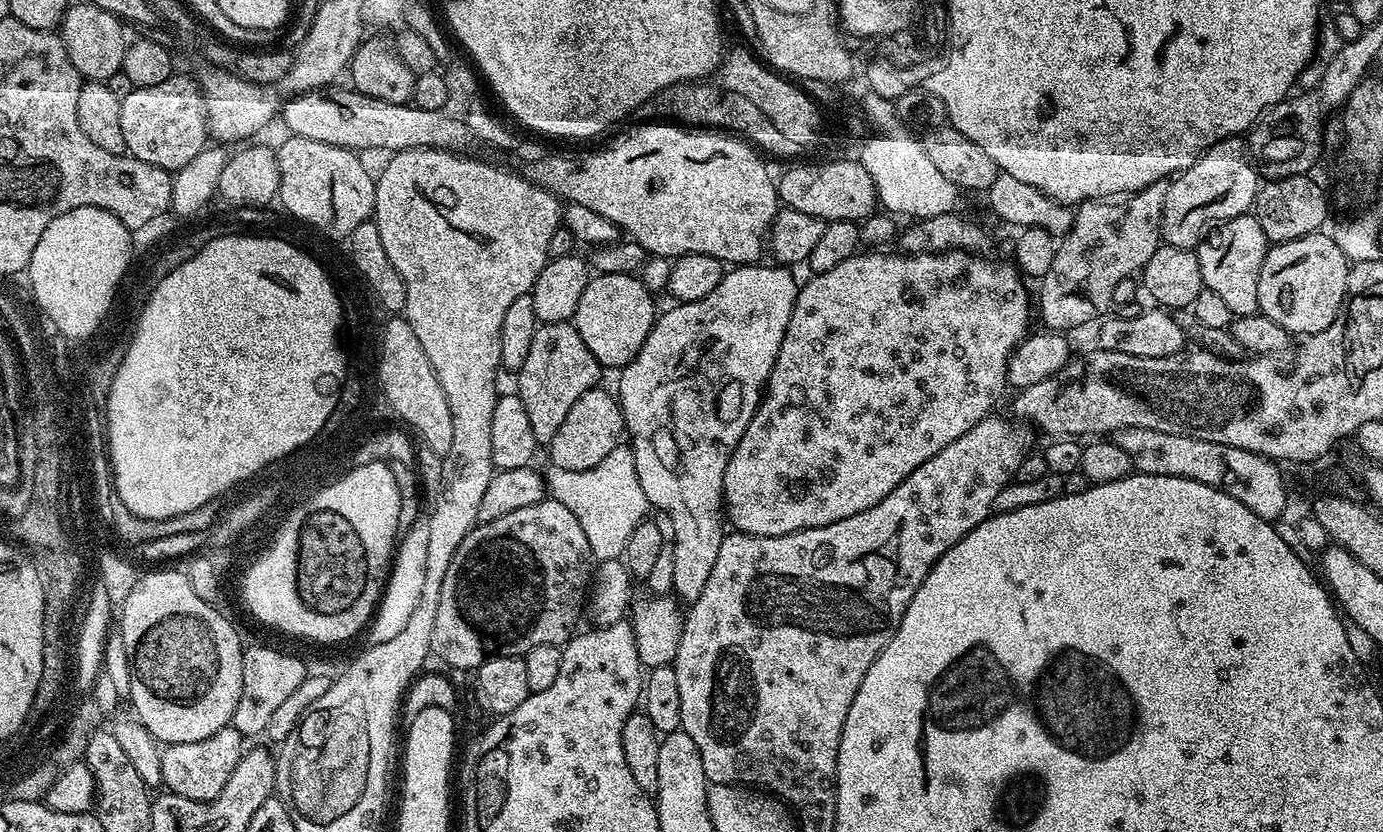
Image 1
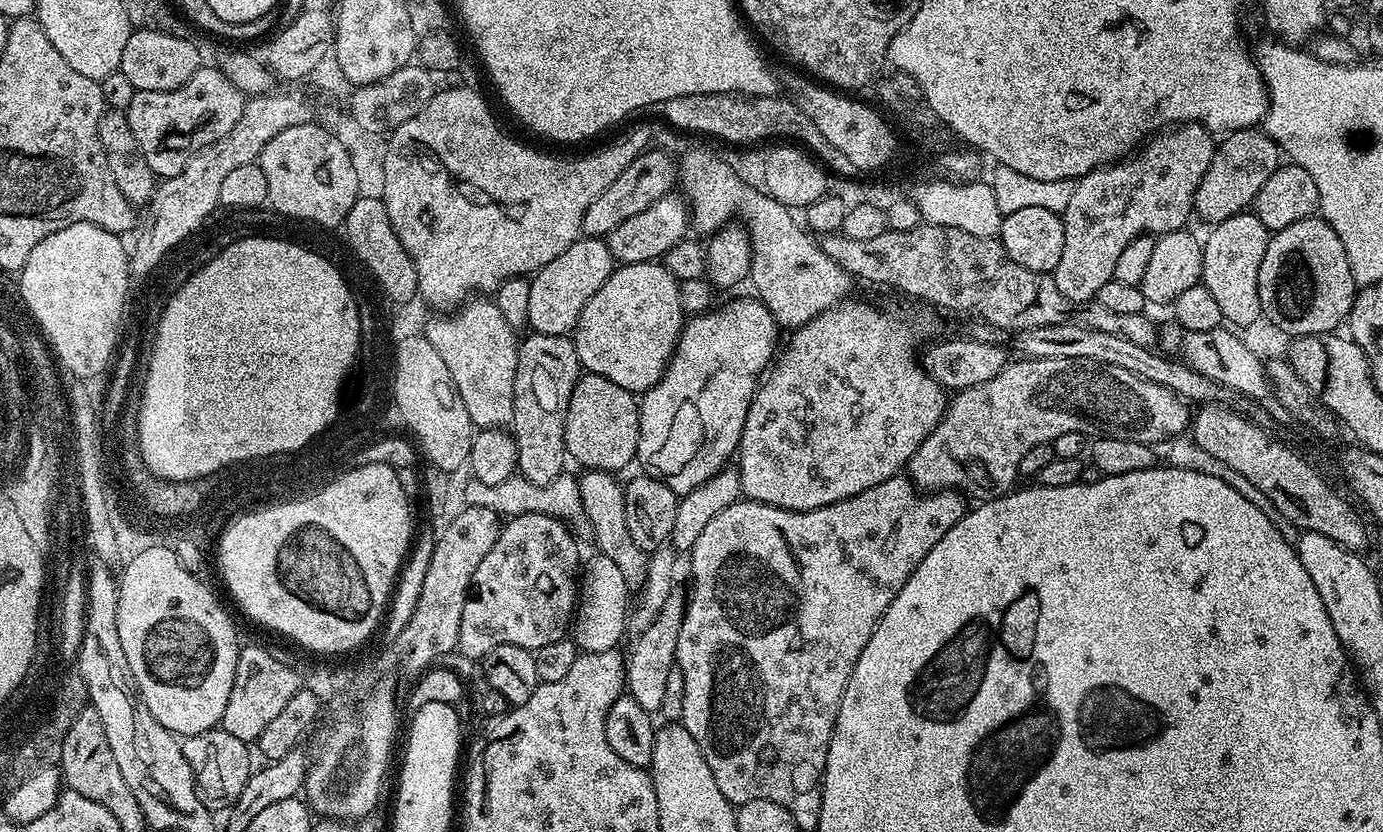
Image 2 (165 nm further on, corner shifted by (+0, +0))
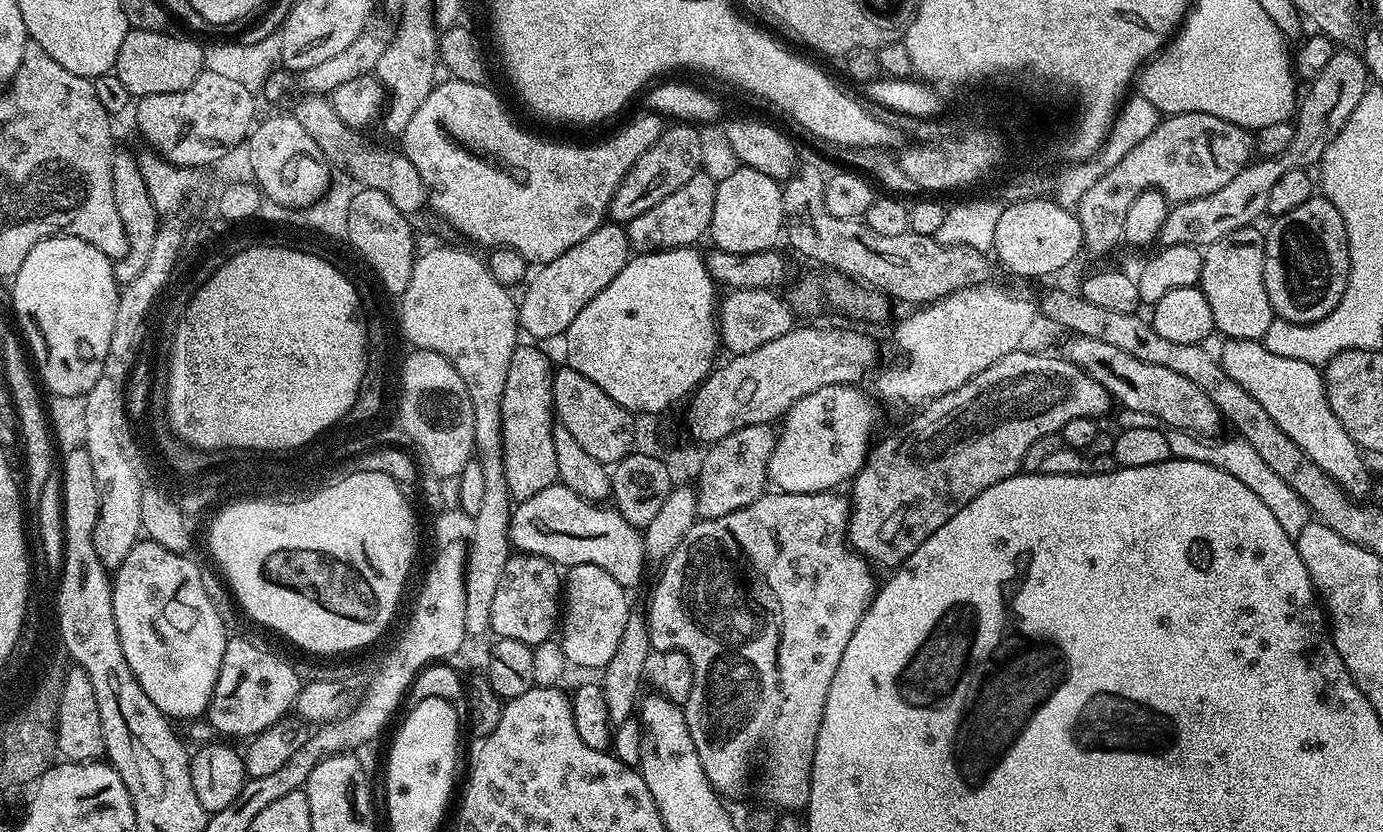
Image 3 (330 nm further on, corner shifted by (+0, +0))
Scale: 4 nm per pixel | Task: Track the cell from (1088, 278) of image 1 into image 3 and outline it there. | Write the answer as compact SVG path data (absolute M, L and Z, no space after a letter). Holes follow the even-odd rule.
M1179 112L1177 116L1165 115L1152 134L1142 139L1116 166L1106 170L1090 190L1086 190L1074 209L1078 222L1082 226L1084 248L1096 256L1104 256L1117 243L1124 239L1124 223L1126 210L1130 210L1130 202L1143 192L1161 192L1169 202L1193 200L1206 194L1214 194L1214 190L1222 190L1234 174L1241 172L1254 156L1254 136L1251 131L1234 122L1226 122L1222 118L1214 118L1214 114L1201 112Z

